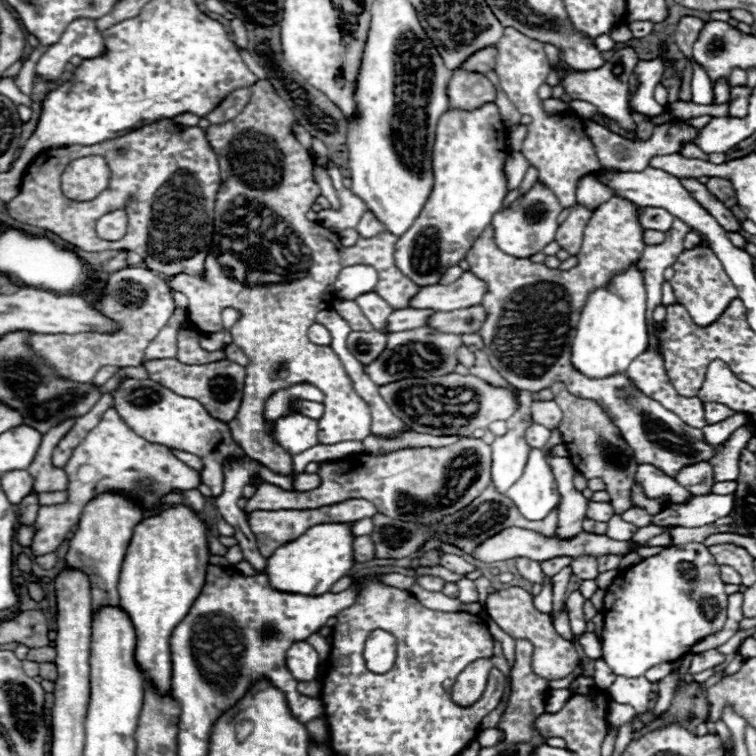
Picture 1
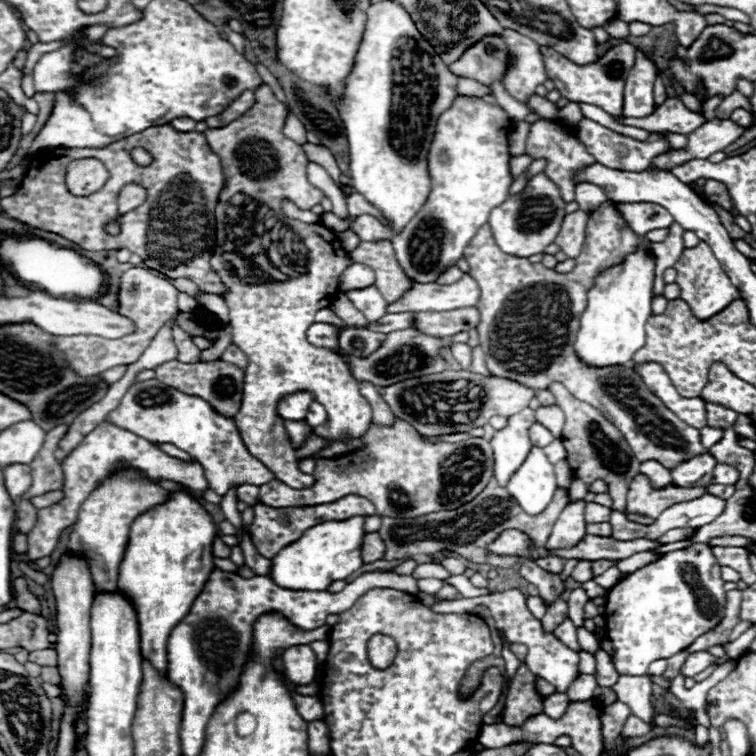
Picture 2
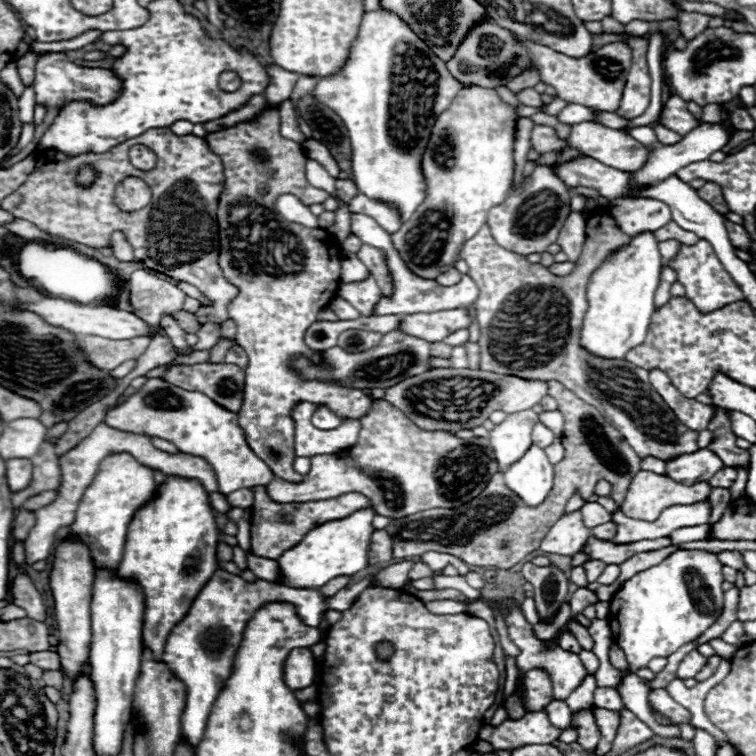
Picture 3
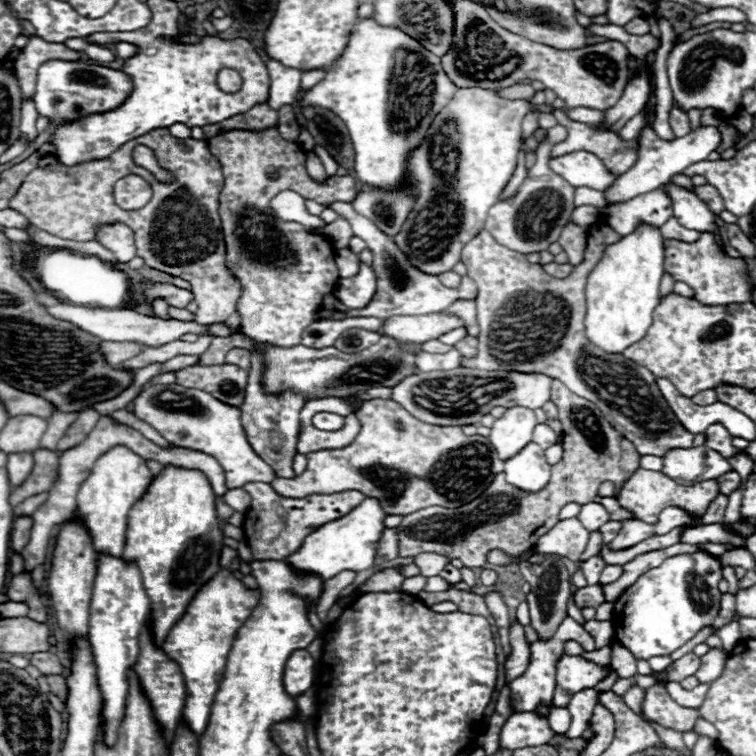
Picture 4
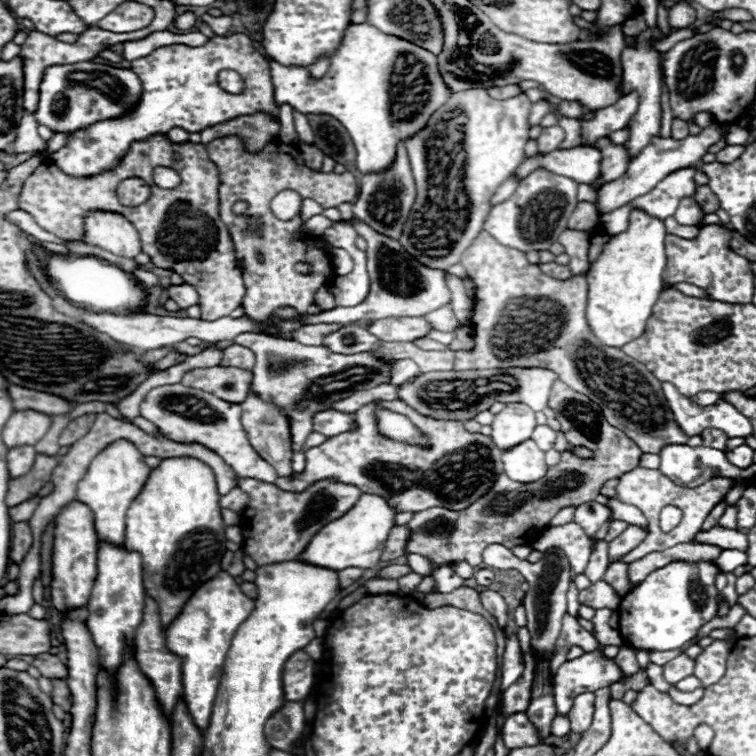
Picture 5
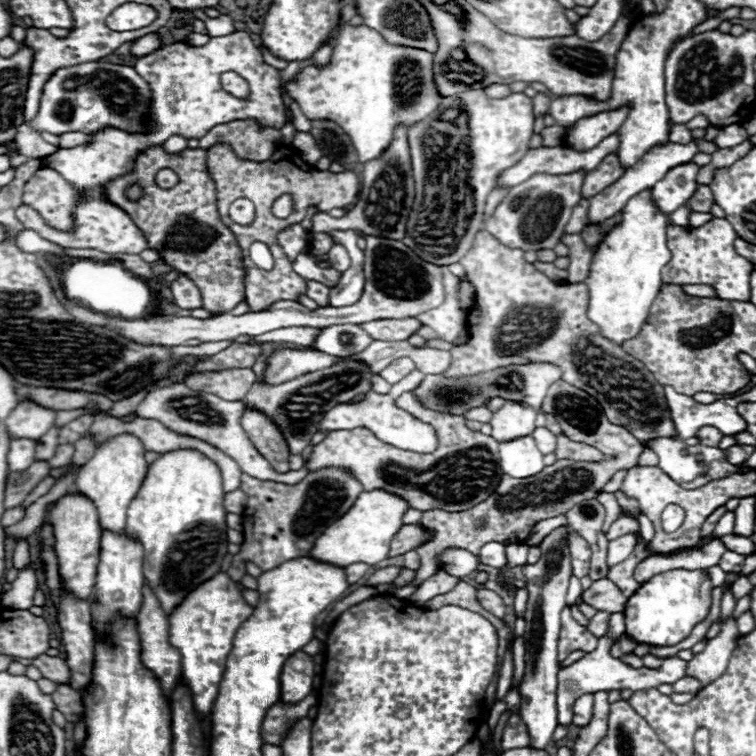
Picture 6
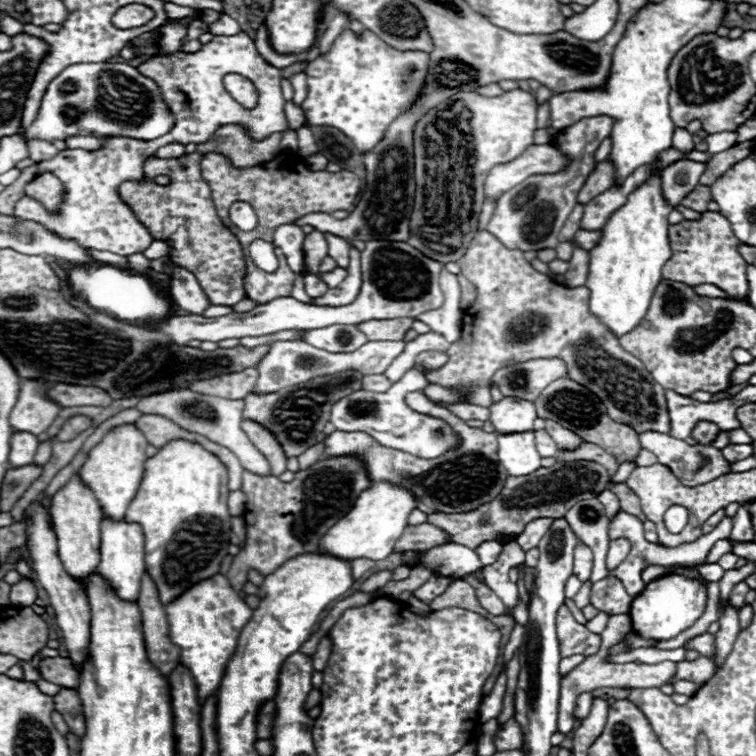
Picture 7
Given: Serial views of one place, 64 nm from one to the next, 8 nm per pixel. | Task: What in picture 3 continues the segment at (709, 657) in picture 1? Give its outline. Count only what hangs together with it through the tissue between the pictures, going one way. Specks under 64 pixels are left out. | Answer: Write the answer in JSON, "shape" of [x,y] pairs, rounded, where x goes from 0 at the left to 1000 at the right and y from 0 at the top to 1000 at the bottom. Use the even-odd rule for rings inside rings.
{"shape":[[[918,860],[918,862],[913,862],[913,865],[899,876],[894,894],[902,897],[902,899],[918,897],[918,892],[923,892],[923,889],[934,881],[934,876],[937,876],[937,870],[929,868],[923,860]]]}

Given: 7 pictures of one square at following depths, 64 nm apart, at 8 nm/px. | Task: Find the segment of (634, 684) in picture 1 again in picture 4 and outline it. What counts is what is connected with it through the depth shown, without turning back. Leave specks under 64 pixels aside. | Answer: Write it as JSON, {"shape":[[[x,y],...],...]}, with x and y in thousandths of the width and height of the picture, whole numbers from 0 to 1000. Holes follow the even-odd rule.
{"shape":[[[833,907],[828,915],[825,915],[825,929],[844,944],[844,947],[849,947],[852,950],[852,944],[849,944],[849,926],[852,926],[852,910],[847,910],[847,907]],[[857,952],[857,955],[865,960],[868,971],[873,974],[873,979],[876,979],[881,987],[894,989],[894,992],[899,992],[899,995],[910,997],[907,987],[905,987],[905,981],[902,981],[902,971],[899,971],[899,968],[894,968],[894,966],[884,966],[884,963],[878,963],[878,960],[873,960],[873,958],[868,958],[868,955],[862,955],[862,952]]]}

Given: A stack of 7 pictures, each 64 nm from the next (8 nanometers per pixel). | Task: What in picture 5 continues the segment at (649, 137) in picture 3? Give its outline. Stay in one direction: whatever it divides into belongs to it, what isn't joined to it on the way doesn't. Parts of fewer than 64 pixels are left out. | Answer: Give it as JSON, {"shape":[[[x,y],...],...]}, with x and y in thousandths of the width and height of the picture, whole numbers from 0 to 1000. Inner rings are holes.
{"shape":[[[937,167],[937,169],[929,169],[926,177],[921,180],[907,180],[905,185],[892,185],[892,183],[862,183],[860,190],[849,198],[849,206],[841,206],[828,230],[815,235],[812,241],[804,241],[799,243],[794,251],[791,251],[791,280],[799,283],[799,280],[810,280],[825,270],[831,270],[833,265],[849,259],[849,257],[857,257],[860,251],[868,249],[870,241],[876,241],[884,230],[894,228],[894,225],[902,225],[902,222],[913,222],[918,220],[921,214],[929,212],[931,204],[937,204],[937,196],[944,193],[950,188],[952,177],[947,177],[947,167]]]}

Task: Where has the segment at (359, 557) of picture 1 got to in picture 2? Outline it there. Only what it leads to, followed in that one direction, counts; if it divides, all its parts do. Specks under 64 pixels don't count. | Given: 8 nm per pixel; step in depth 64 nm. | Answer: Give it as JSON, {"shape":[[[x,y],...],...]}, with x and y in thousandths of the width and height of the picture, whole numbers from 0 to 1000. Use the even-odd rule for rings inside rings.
{"shape":[[[497,704],[492,706],[484,706],[479,712],[479,720],[476,720],[476,735],[479,735],[479,743],[497,743],[508,735],[508,720],[503,714],[503,709]]]}

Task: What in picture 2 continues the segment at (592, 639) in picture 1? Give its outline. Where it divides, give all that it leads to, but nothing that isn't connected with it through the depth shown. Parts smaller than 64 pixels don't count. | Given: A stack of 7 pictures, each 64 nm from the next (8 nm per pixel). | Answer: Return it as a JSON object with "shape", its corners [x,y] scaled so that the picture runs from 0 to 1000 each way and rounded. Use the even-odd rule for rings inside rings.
{"shape":[[[767,831],[767,833],[765,833],[765,849],[767,849],[767,857],[770,857],[772,862],[788,865],[788,860],[791,860],[791,847],[788,847],[788,841],[786,841],[783,836],[778,836],[775,831]]]}

